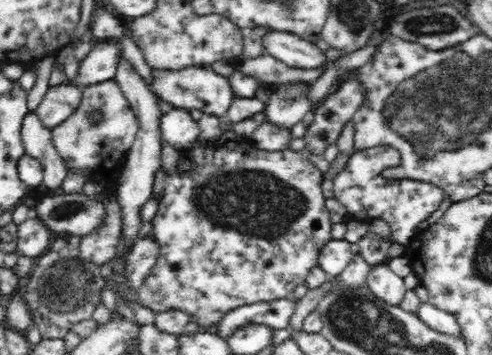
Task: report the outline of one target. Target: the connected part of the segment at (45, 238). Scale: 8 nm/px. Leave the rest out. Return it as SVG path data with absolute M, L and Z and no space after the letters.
M30 217L17 225L17 250L20 256L27 255L38 259L50 247L50 228L42 222L42 217Z

